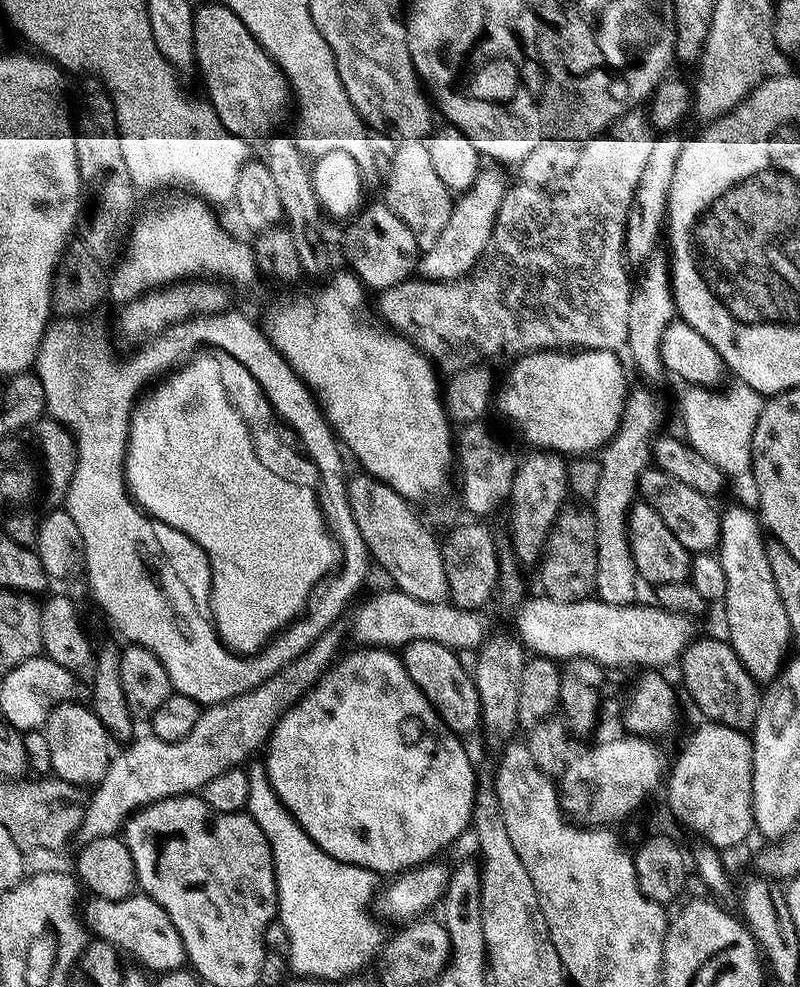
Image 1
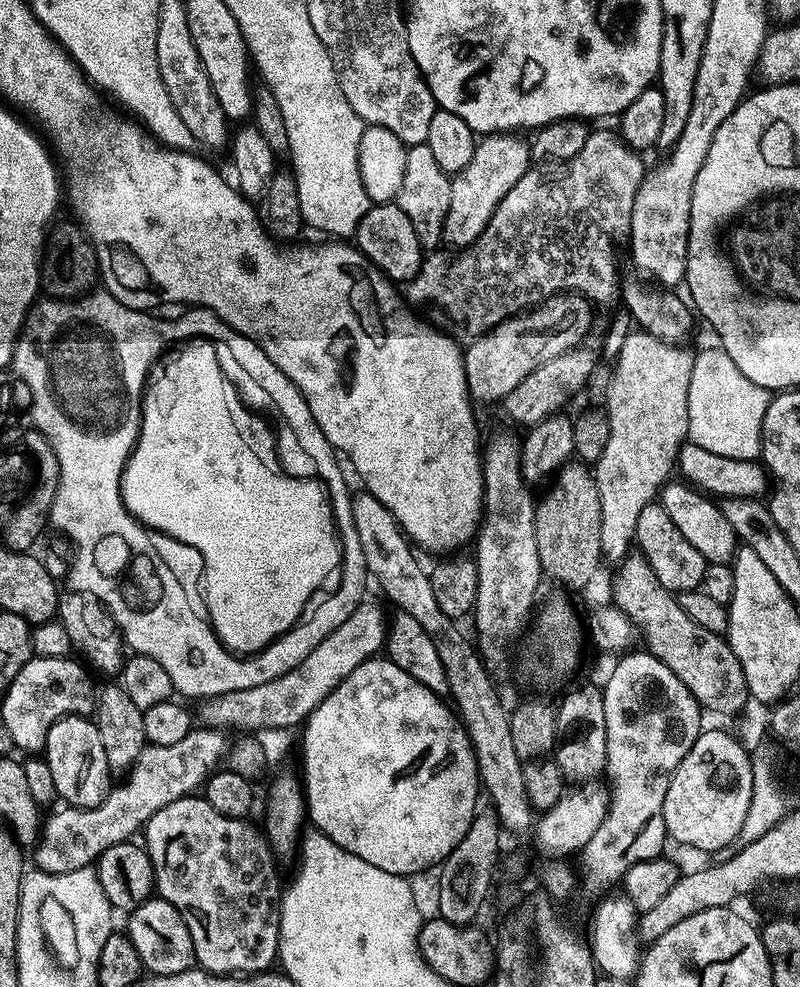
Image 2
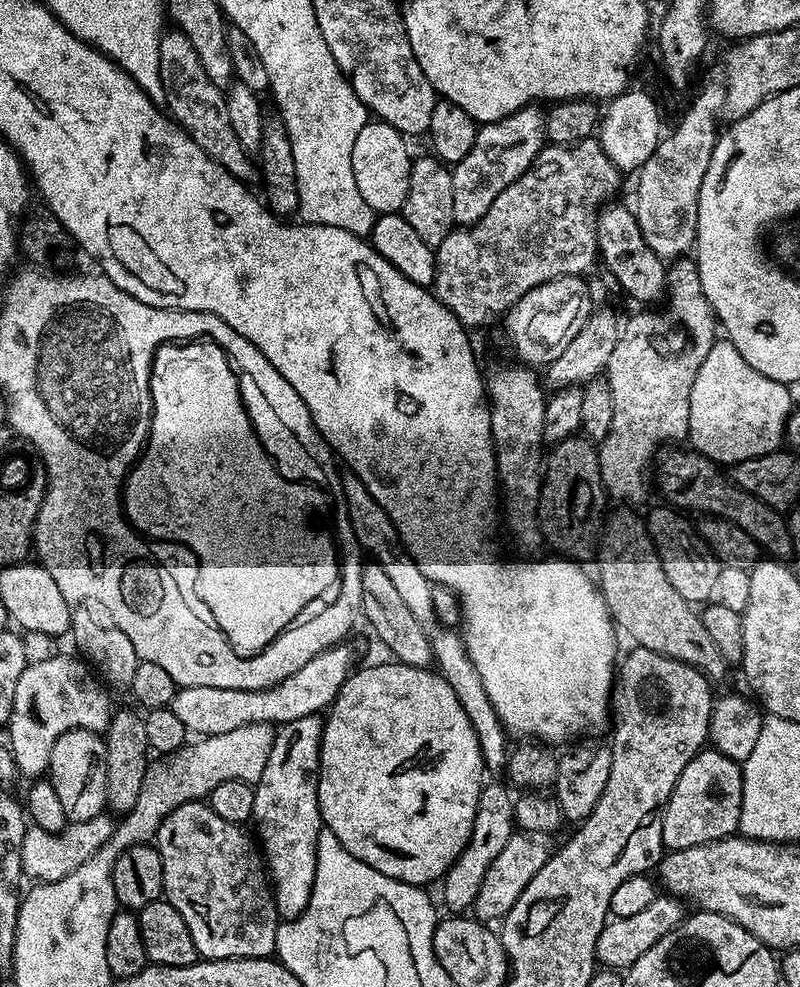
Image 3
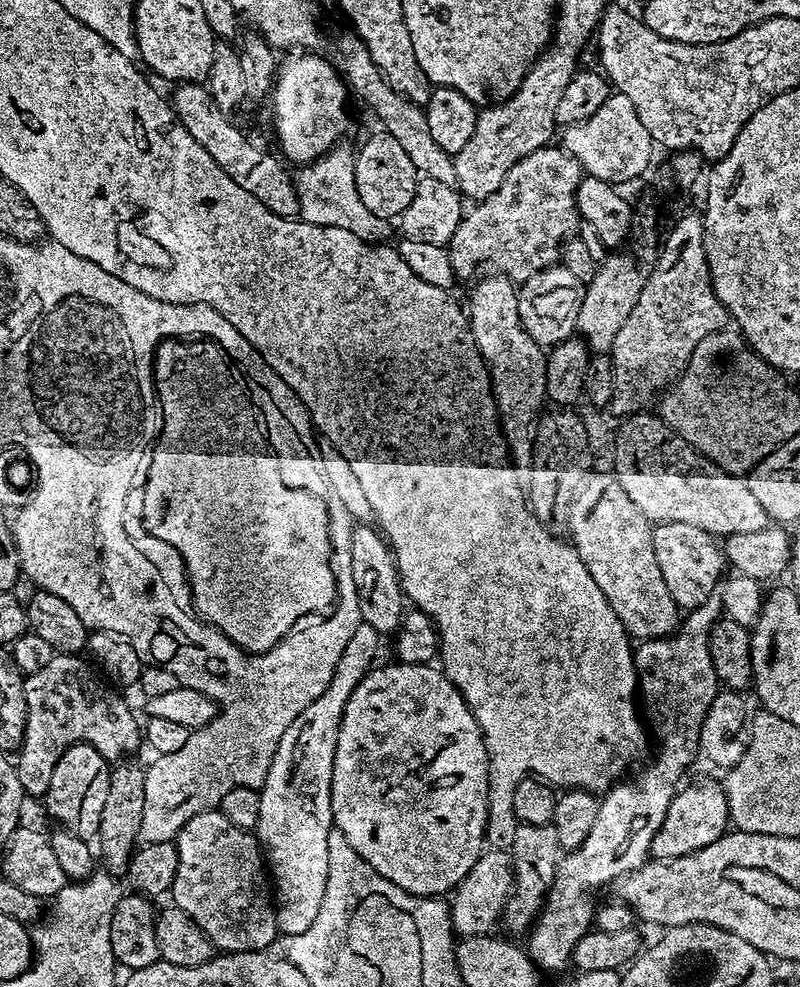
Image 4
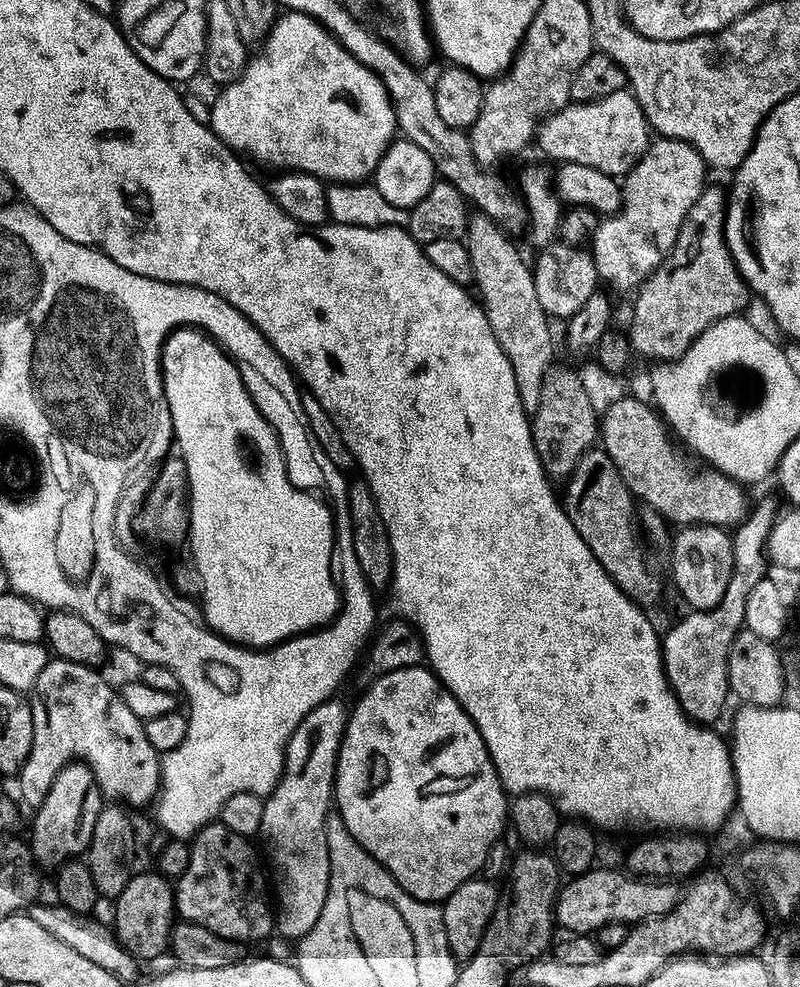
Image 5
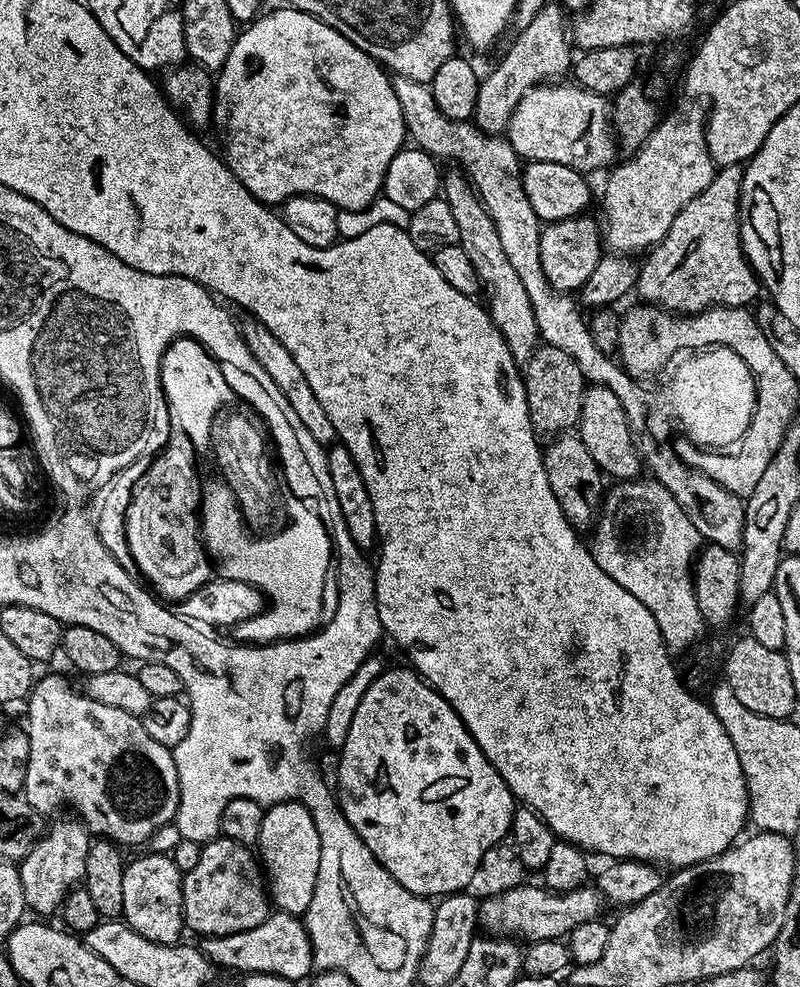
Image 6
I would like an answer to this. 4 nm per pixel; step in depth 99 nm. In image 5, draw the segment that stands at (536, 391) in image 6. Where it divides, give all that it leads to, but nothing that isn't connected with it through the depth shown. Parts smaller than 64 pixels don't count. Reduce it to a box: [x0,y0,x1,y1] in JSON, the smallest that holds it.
[531,367,598,481]

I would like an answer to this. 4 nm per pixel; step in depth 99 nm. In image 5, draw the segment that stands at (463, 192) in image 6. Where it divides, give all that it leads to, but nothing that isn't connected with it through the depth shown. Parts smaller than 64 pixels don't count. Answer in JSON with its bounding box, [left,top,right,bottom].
[466,214,553,413]

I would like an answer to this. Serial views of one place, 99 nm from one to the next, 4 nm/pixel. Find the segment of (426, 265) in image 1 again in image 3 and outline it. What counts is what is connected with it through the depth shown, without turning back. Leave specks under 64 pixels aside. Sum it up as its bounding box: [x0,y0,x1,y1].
[451,106,546,225]

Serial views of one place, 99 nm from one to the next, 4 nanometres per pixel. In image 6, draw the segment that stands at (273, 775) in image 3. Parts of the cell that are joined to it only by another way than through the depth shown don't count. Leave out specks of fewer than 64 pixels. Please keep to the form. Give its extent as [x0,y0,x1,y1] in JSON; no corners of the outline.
[258,800,320,917]

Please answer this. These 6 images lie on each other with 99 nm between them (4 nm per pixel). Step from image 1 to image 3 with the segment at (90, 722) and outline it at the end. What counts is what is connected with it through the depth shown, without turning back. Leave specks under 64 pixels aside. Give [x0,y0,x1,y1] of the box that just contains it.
[46,728,108,824]

